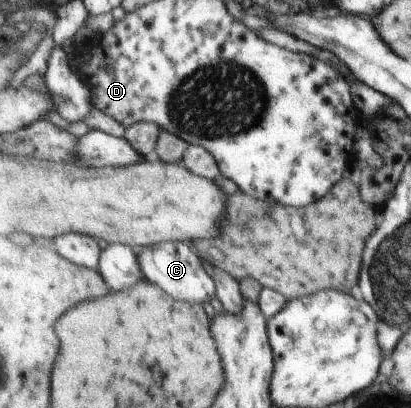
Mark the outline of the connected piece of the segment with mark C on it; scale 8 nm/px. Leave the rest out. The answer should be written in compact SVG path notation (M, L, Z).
M168 241L159 246L153 245L140 249L143 271L147 280L161 286L175 300L183 302L209 302L218 297L218 287L211 274L206 270L204 260L184 241Z

